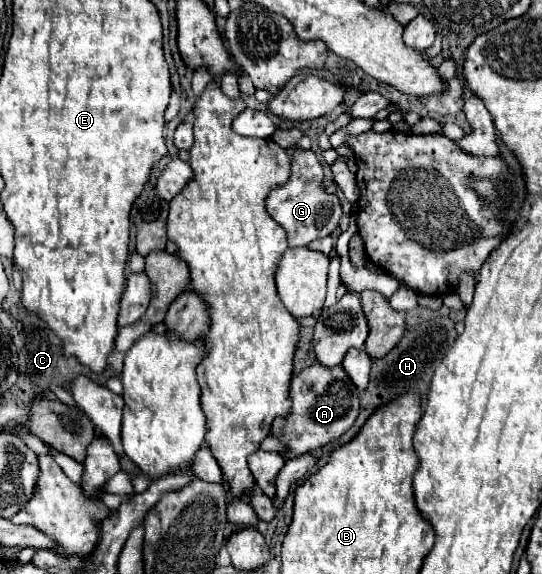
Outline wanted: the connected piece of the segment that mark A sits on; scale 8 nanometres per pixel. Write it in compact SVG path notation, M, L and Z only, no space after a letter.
M313 363L301 375L293 377L289 399L291 399L291 413L287 417L277 417L271 425L273 431L271 437L279 439L287 447L287 451L283 453L285 461L309 453L313 449L319 449L329 441L337 439L343 431L347 431L353 425L353 421L359 415L357 389L341 367L325 369L323 365Z

